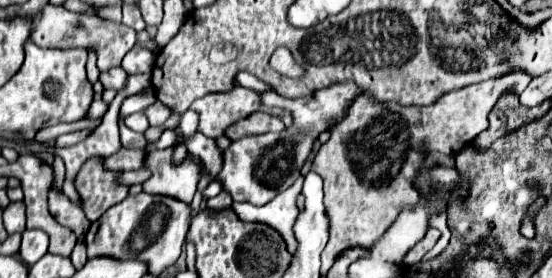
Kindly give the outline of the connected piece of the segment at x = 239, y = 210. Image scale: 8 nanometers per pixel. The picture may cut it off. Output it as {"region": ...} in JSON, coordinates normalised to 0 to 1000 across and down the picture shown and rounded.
{"region":[[[543,629],[534,658],[518,680],[514,694],[507,694],[507,723],[486,723],[475,745],[460,745],[449,730],[424,730],[420,752],[428,752],[428,773],[438,795],[467,795],[467,802],[482,802],[489,817],[496,817],[518,867],[522,903],[533,910],[536,903],[536,853],[529,838],[536,781],[540,781],[540,745],[536,745],[536,701],[545,694],[551,633]]]}

